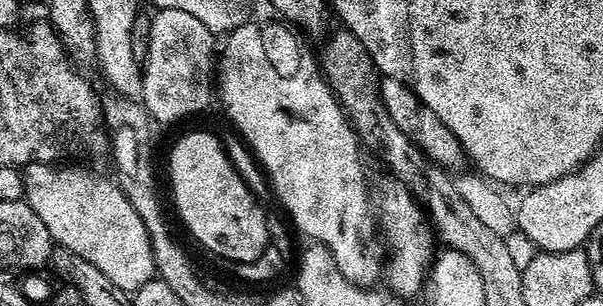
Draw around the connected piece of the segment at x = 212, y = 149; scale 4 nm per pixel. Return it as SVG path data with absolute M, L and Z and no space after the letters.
M188 133L185 137L180 137L172 145L172 154L168 157L168 177L172 180L172 197L176 200L176 209L180 212L180 217L184 220L186 228L192 232L192 237L200 245L205 245L212 253L217 253L220 257L225 257L226 260L232 261L231 263L239 263L241 261L253 261L258 259L258 255L262 255L262 251L268 248L270 244L270 221L264 218L264 209L256 202L254 194L248 190L246 182L240 178L238 170L232 166L232 161L228 158L228 153L224 150L224 145L212 133Z

